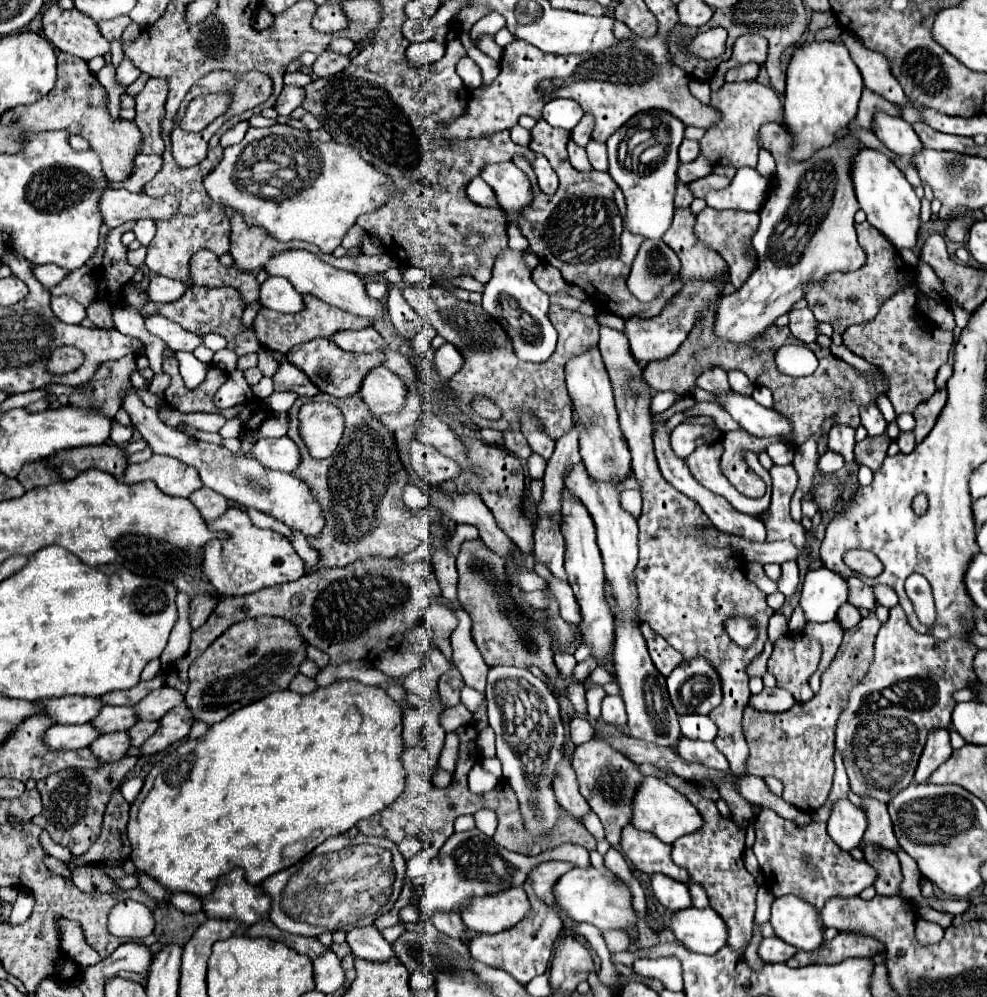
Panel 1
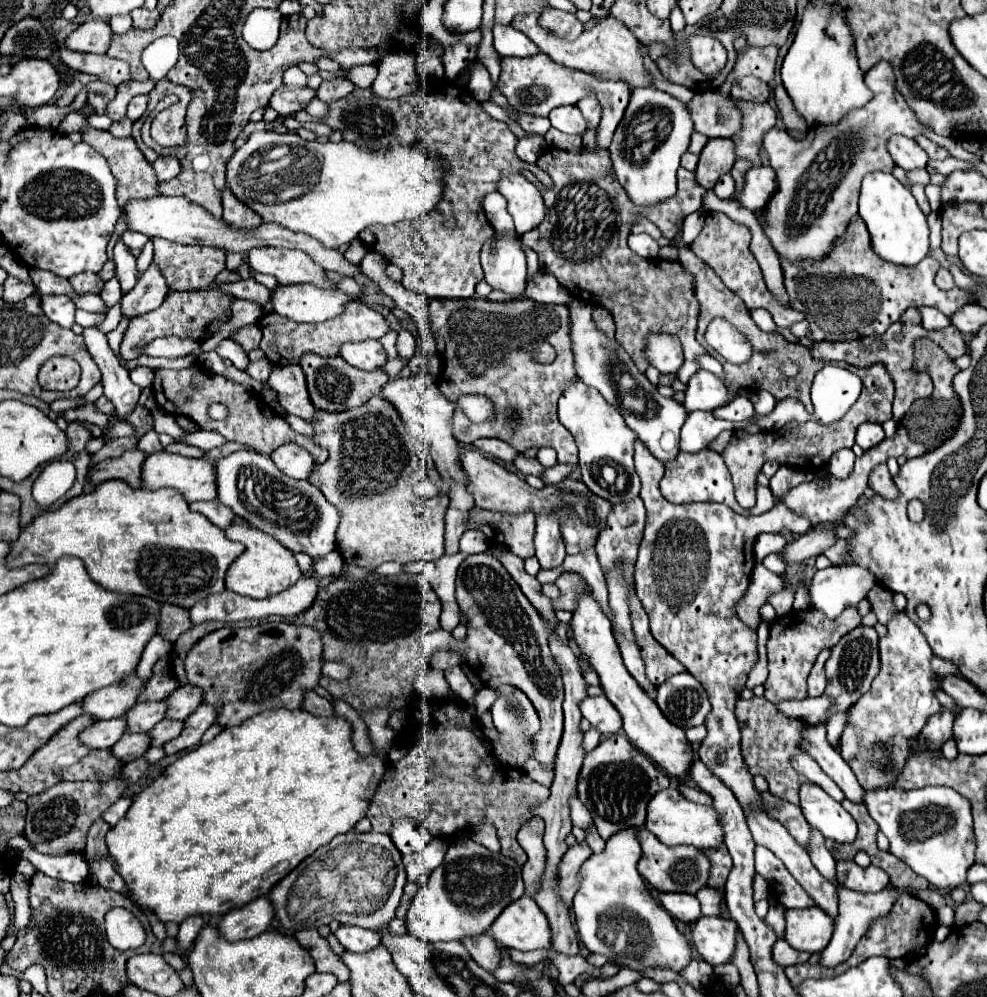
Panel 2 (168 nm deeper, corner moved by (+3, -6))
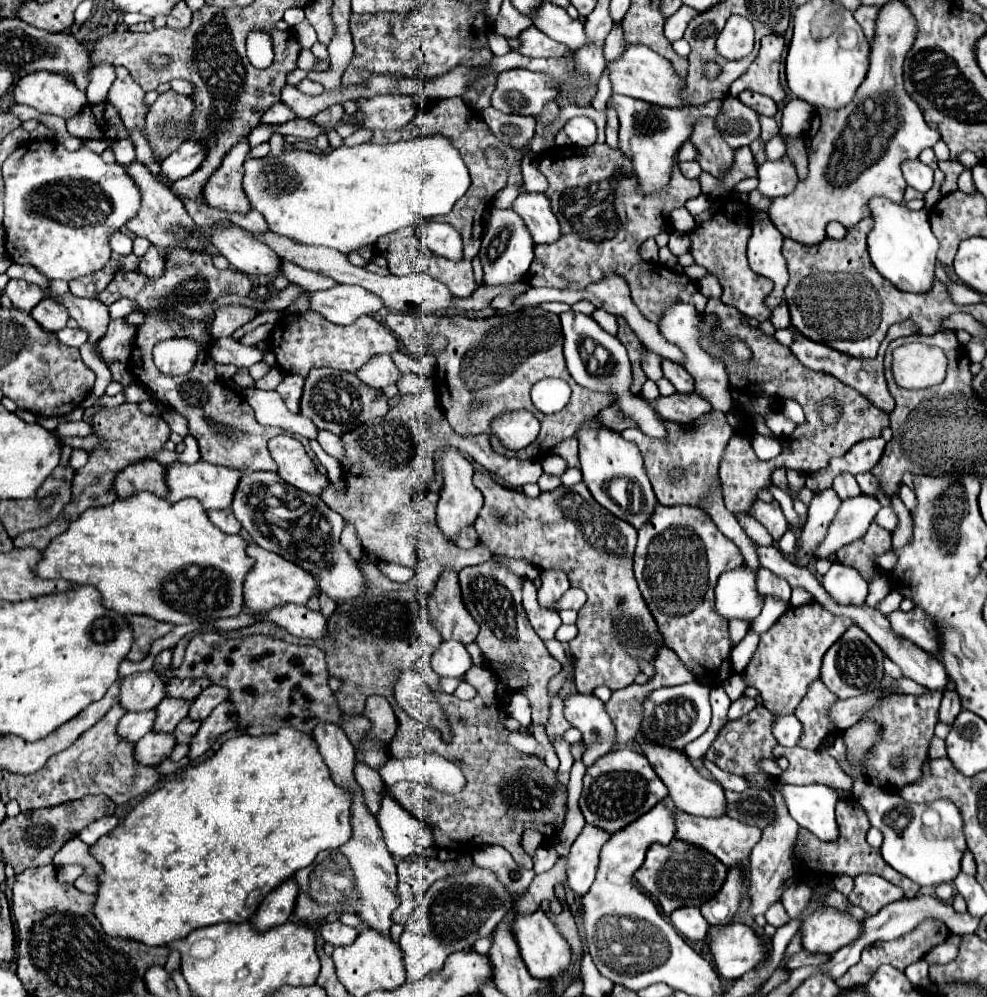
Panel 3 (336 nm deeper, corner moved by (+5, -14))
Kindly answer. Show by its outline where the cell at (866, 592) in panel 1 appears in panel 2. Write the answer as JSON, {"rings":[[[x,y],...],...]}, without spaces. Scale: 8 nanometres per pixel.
{"rings":[[[880,584],[868,592],[868,600],[872,602],[872,610],[876,612],[880,624],[888,624],[892,620],[892,616],[898,612],[898,608],[892,600],[892,592]]]}

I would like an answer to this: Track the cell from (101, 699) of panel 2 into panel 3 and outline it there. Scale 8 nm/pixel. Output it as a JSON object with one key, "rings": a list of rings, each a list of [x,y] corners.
{"rings":[[[136,672],[122,678],[120,684],[120,706],[126,712],[152,710],[164,698],[164,678],[148,672]]]}

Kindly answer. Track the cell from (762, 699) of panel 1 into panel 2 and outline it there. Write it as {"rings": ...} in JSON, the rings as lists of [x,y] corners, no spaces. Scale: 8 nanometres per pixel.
{"rings":[[[826,694],[818,698],[804,698],[804,700],[784,700],[778,704],[778,710],[784,712],[790,718],[798,718],[804,722],[822,722],[828,716],[828,710],[832,708],[832,698]]]}

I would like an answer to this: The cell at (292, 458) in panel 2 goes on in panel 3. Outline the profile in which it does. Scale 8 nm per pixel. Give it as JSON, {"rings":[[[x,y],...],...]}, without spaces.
{"rings":[[[286,434],[276,436],[268,442],[268,450],[278,466],[278,476],[284,482],[308,494],[320,494],[328,484],[328,478],[318,474],[316,464],[296,438]]]}

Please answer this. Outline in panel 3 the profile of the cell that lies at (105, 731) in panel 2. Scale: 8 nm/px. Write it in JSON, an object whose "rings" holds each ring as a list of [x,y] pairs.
{"rings":[[[154,710],[138,712],[138,714],[124,714],[118,722],[118,736],[128,742],[136,742],[138,738],[142,738],[144,734],[152,730],[154,716],[156,716]]]}

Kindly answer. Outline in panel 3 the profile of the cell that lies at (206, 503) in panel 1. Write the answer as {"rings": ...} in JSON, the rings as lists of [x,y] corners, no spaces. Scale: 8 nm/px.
{"rings":[[[226,508],[226,510],[210,510],[208,518],[210,518],[210,522],[214,526],[218,526],[226,534],[238,534],[242,530],[240,522],[234,518],[234,514],[232,514],[230,508]]]}

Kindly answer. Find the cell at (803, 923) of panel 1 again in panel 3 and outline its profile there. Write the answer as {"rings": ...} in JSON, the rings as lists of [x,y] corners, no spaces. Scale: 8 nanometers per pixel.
{"rings":[[[818,908],[800,924],[802,948],[812,954],[834,954],[858,938],[860,924],[836,908]]]}

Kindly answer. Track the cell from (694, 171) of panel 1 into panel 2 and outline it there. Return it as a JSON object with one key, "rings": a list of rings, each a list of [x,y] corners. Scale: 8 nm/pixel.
{"rings":[[[730,138],[708,140],[696,168],[698,184],[704,188],[714,188],[718,178],[732,170],[734,162],[736,162],[736,154]]]}

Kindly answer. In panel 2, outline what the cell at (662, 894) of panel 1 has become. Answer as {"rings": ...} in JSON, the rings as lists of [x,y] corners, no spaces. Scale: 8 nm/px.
{"rings":[[[670,892],[670,894],[660,894],[660,902],[674,918],[686,924],[692,924],[700,918],[700,902],[696,896]]]}

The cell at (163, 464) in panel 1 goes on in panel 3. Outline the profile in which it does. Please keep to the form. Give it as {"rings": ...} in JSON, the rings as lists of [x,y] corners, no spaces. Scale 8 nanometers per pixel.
{"rings":[[[198,460],[196,464],[184,464],[184,462],[172,462],[166,466],[164,482],[168,486],[168,502],[178,502],[182,498],[196,498],[200,500],[204,510],[210,508],[230,508],[230,498],[234,494],[234,486],[238,484],[240,472],[216,464],[208,464],[204,460]]]}

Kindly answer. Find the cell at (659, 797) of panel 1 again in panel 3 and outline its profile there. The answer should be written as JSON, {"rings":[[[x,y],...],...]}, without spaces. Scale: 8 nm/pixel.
{"rings":[[[676,810],[674,824],[676,824],[674,840],[682,840],[682,842],[688,842],[688,844],[694,844],[694,846],[706,850],[706,852],[710,852],[712,856],[716,856],[726,866],[732,866],[732,864],[744,860],[750,854],[750,850],[754,848],[754,844],[762,836],[762,830],[760,828],[748,826],[748,824],[738,822],[734,818],[728,818],[728,816],[704,818],[704,816],[692,816],[692,814],[686,814],[686,812]]]}

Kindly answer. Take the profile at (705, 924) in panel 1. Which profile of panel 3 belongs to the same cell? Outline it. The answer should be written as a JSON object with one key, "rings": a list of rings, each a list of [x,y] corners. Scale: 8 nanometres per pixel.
{"rings":[[[740,922],[728,926],[710,926],[706,944],[714,956],[716,970],[724,980],[740,978],[748,970],[756,968],[766,958],[766,946],[762,940]]]}

